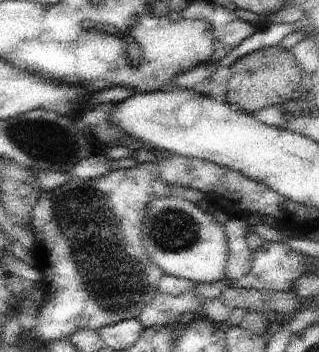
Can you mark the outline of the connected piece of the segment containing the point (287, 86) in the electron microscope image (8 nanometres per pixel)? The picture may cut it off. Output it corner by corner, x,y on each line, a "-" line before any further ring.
280,45
263,48
234,61
226,91
226,101
240,105
243,111
249,114
256,113
270,105
276,105
276,103
283,106
296,96
303,76
300,63
289,50
283,49

